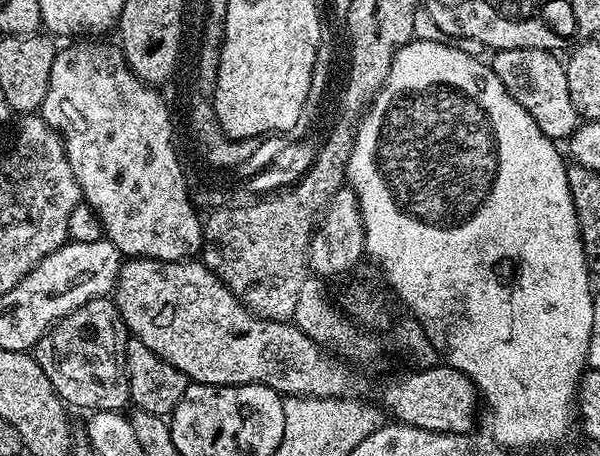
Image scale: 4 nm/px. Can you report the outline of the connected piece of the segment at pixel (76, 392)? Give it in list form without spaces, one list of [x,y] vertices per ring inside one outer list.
[[[111,296],[95,297],[70,311],[38,339],[34,356],[65,406],[87,411],[123,410],[129,404],[126,343],[128,328]]]

